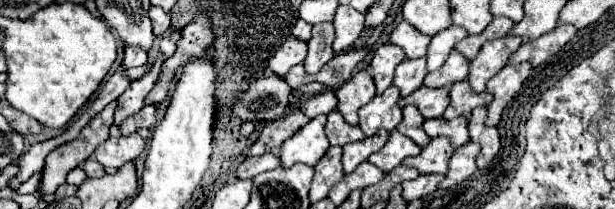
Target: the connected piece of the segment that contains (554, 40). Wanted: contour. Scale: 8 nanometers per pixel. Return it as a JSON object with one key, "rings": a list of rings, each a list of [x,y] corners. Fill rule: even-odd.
{"rings":[[[567,24],[567,26],[557,26],[555,30],[551,30],[549,34],[537,38],[537,40],[529,40],[523,42],[517,52],[511,56],[509,64],[519,64],[519,62],[531,62],[531,66],[539,66],[543,64],[549,56],[557,54],[573,36],[577,34],[577,28]]]}

